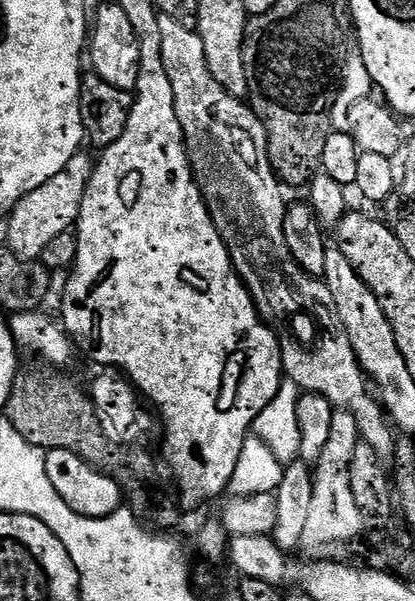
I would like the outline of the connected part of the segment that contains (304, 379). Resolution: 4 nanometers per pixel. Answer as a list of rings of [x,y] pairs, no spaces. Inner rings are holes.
[[[161,16],[158,26],[162,30],[162,66],[166,66],[168,84],[174,86],[174,110],[178,114],[178,122],[182,126],[184,144],[188,147],[188,162],[192,165],[192,176],[196,179],[200,193],[208,207],[210,218],[226,246],[232,259],[232,269],[236,271],[241,282],[246,286],[254,306],[260,311],[264,323],[276,329],[280,337],[280,353],[284,376],[299,386],[301,393],[321,395],[336,410],[352,412],[354,422],[360,431],[360,439],[382,458],[395,453],[397,437],[392,436],[394,425],[384,411],[384,405],[374,395],[370,381],[360,369],[358,358],[354,354],[354,346],[350,346],[350,338],[342,326],[342,318],[338,318],[338,306],[334,306],[334,294],[324,285],[323,279],[313,273],[304,271],[292,253],[292,246],[286,242],[284,233],[284,192],[276,178],[272,165],[268,163],[268,135],[256,112],[241,97],[232,96],[210,74],[210,66],[206,60],[206,50],[202,46],[202,38],[196,28],[181,26],[174,18]],[[305,316],[312,320],[320,337],[313,348],[300,344],[296,332],[292,329],[291,320]]]

